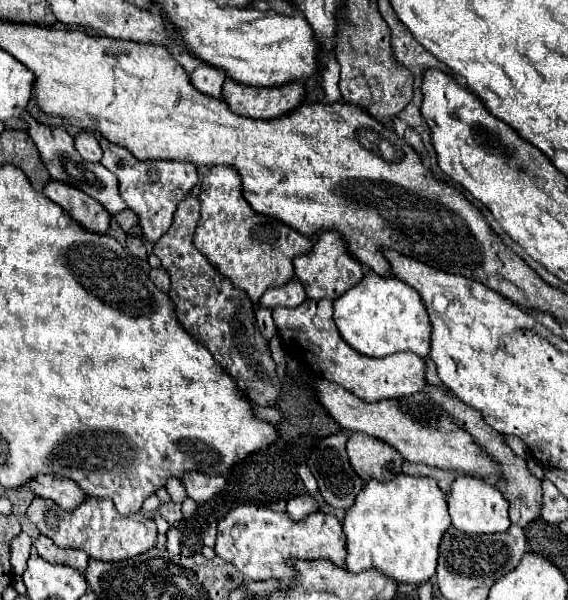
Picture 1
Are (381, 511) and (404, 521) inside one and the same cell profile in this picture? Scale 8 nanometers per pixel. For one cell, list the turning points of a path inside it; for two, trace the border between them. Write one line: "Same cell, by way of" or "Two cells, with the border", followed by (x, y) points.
Same cell, by way of (391, 520)

